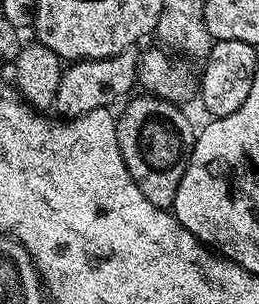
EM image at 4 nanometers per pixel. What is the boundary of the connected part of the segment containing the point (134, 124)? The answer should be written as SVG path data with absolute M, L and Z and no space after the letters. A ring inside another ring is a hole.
M131 97L125 103L127 106L122 115L117 115L120 152L136 188L140 188L156 208L170 210L176 200L176 188L180 188L180 180L184 180L184 172L194 151L196 126L194 130L181 105L164 98L142 97L146 98Z

